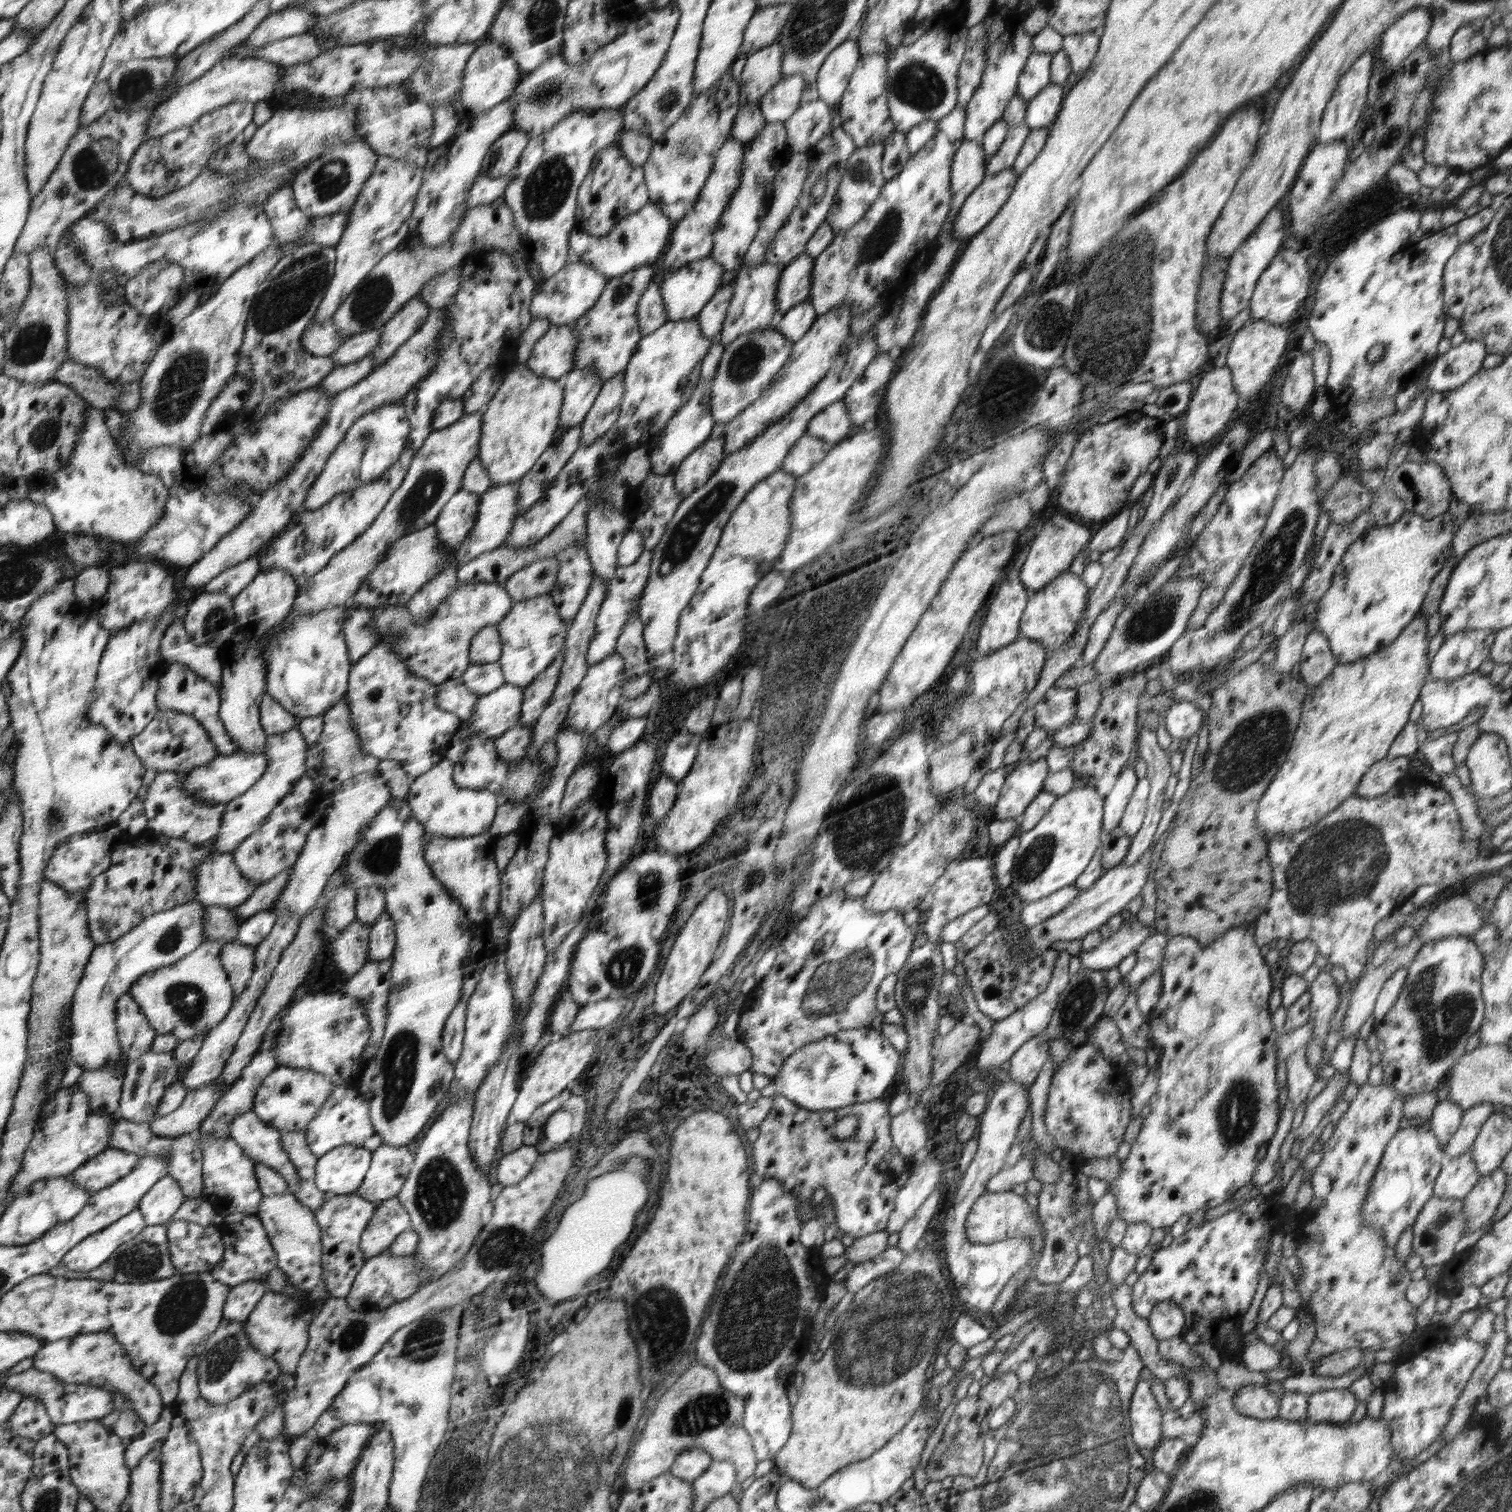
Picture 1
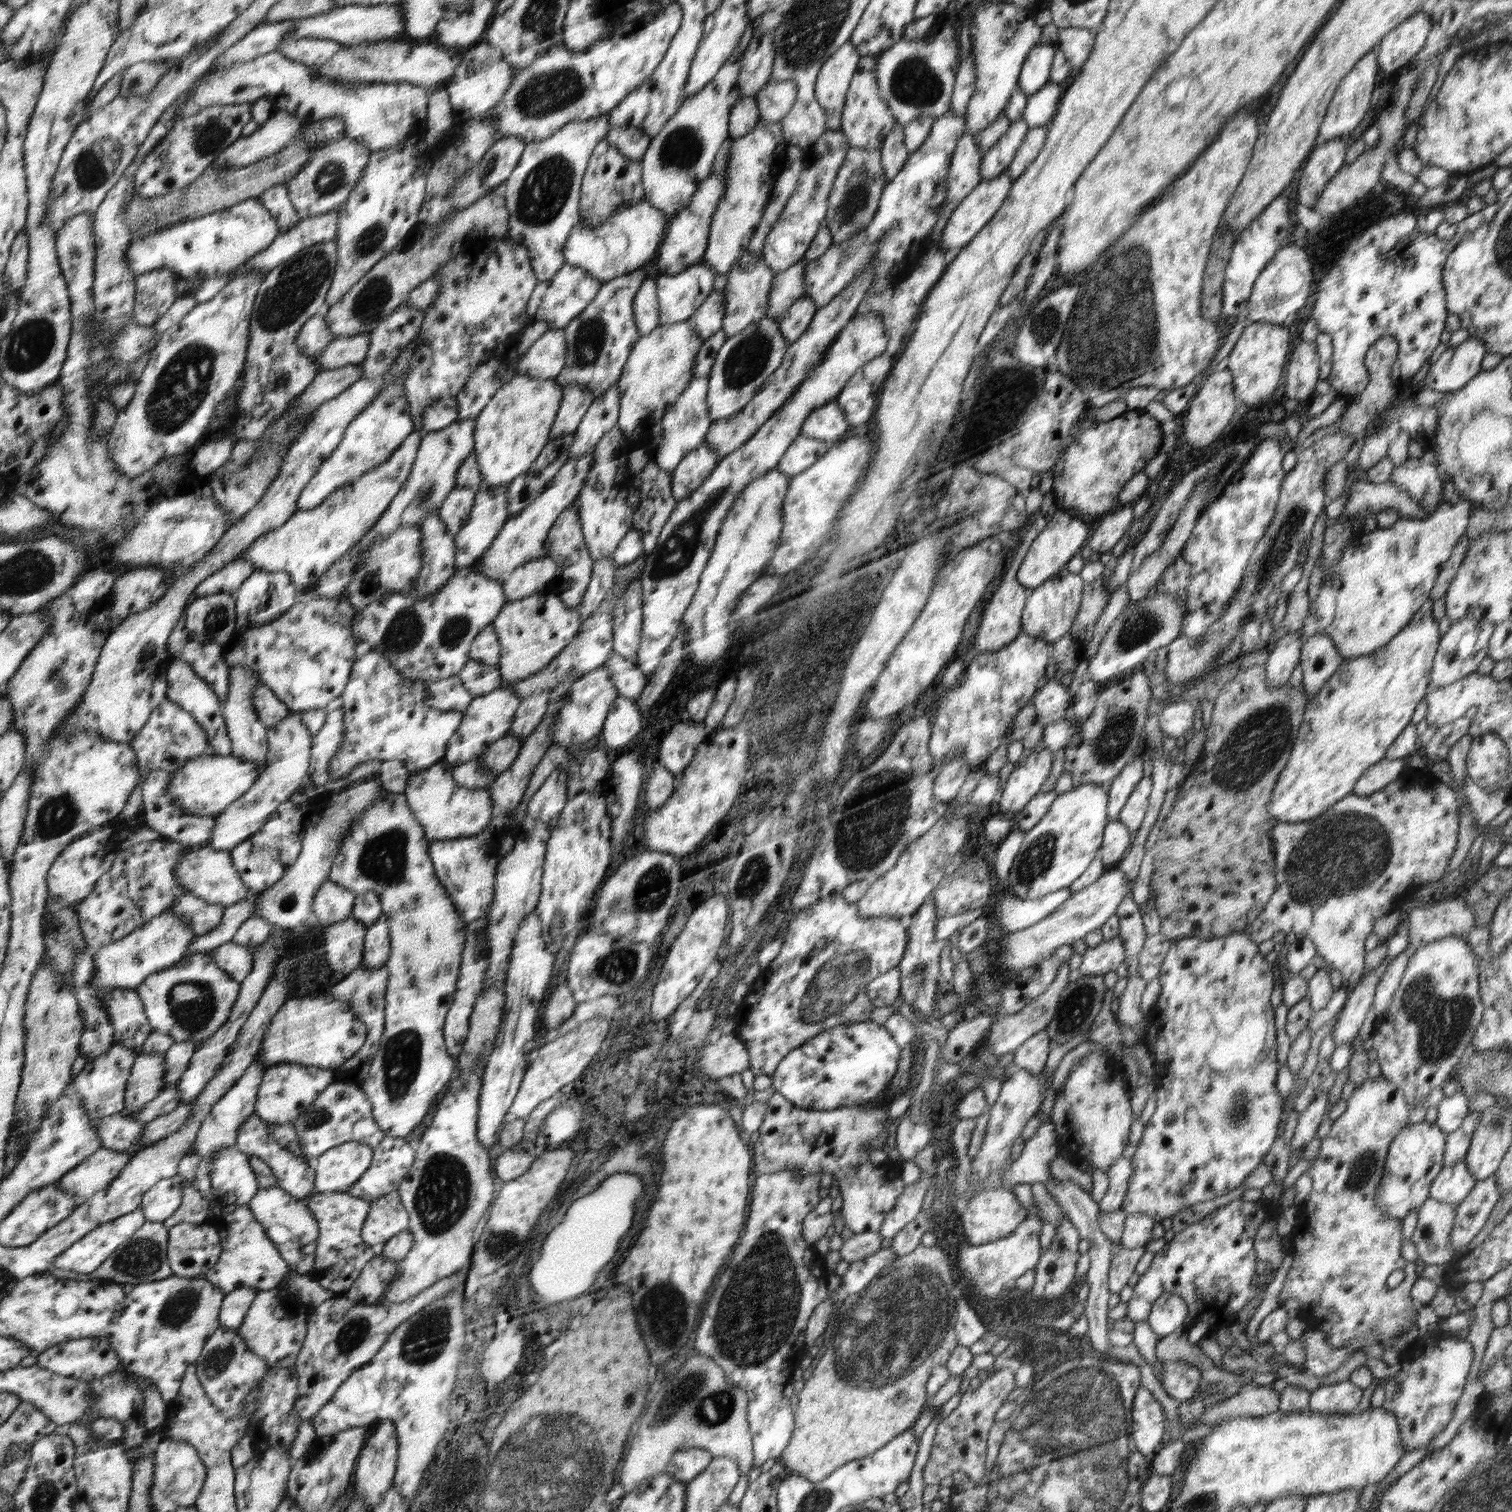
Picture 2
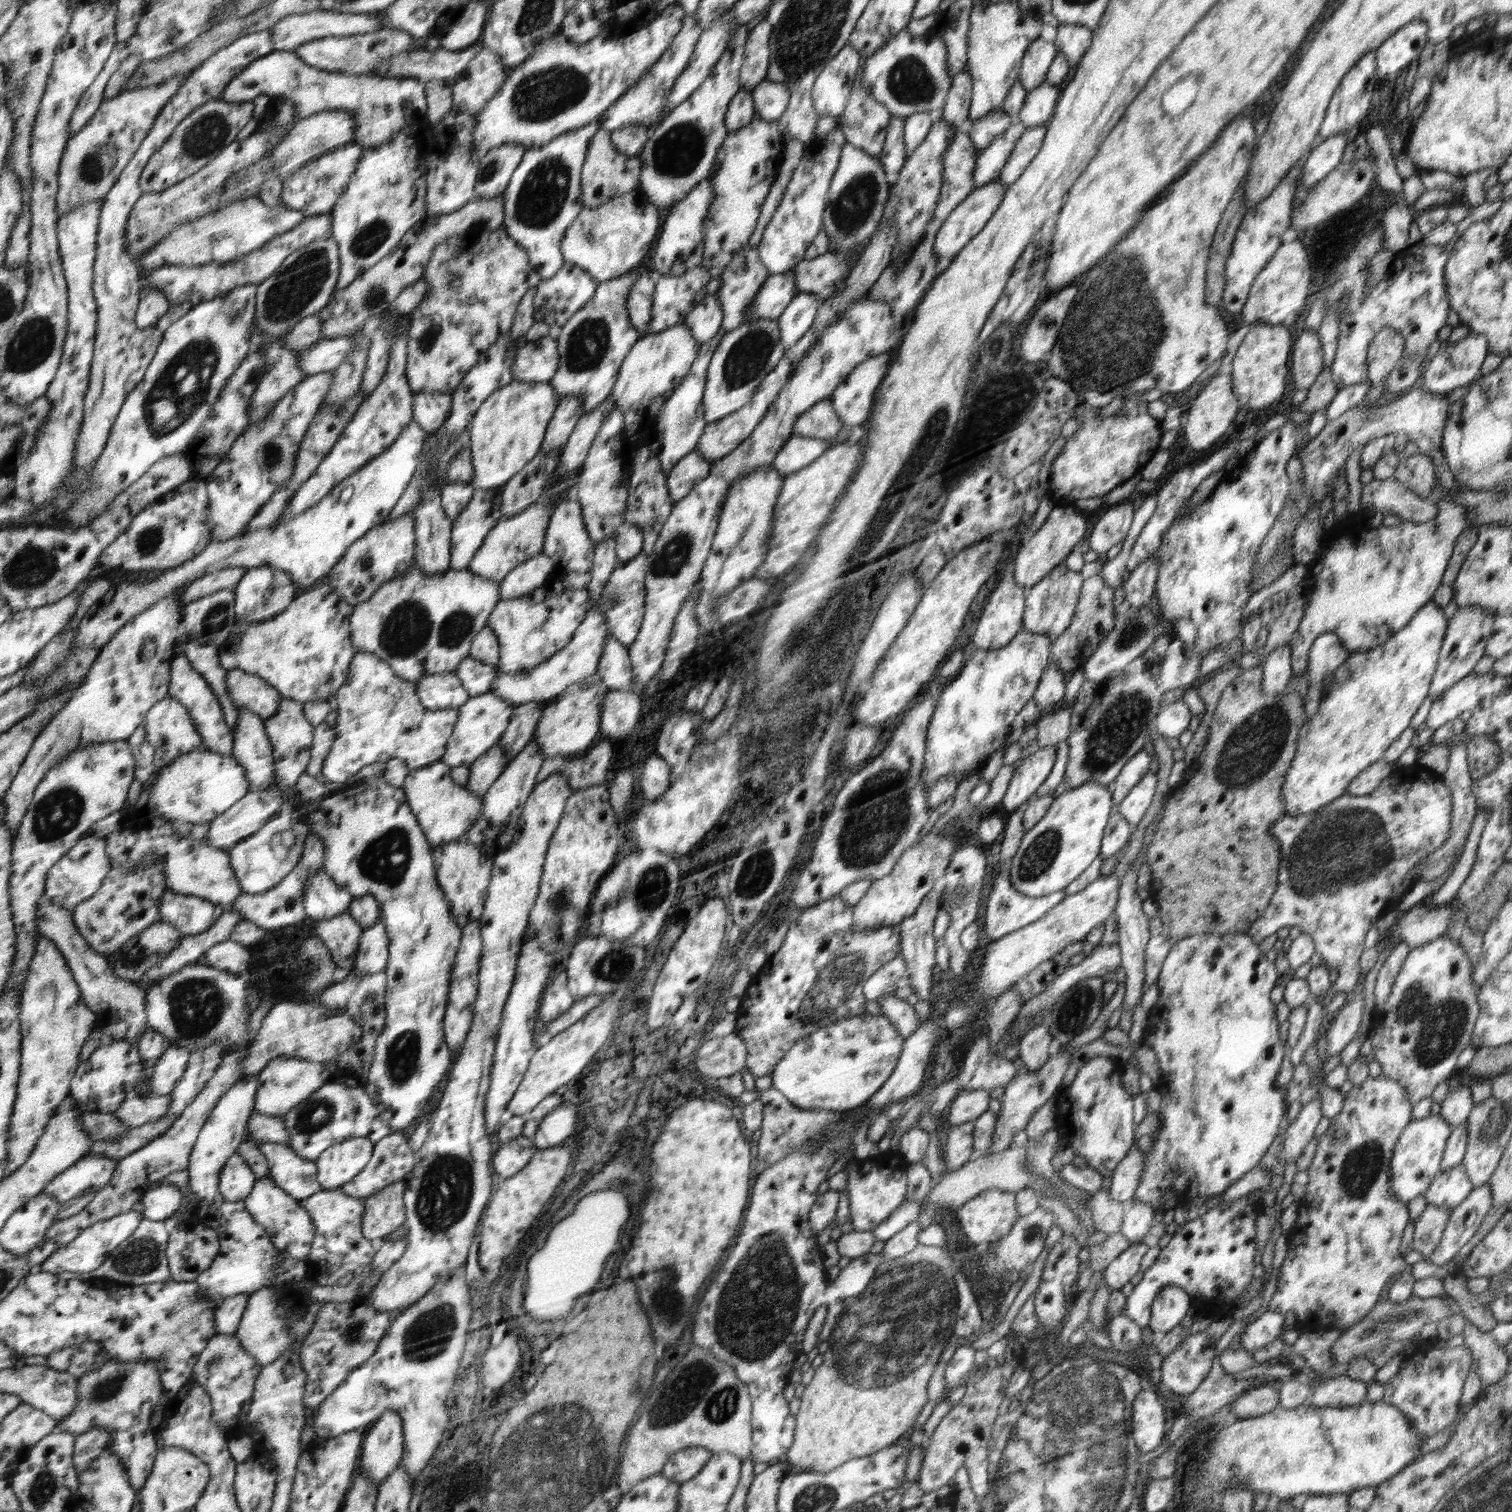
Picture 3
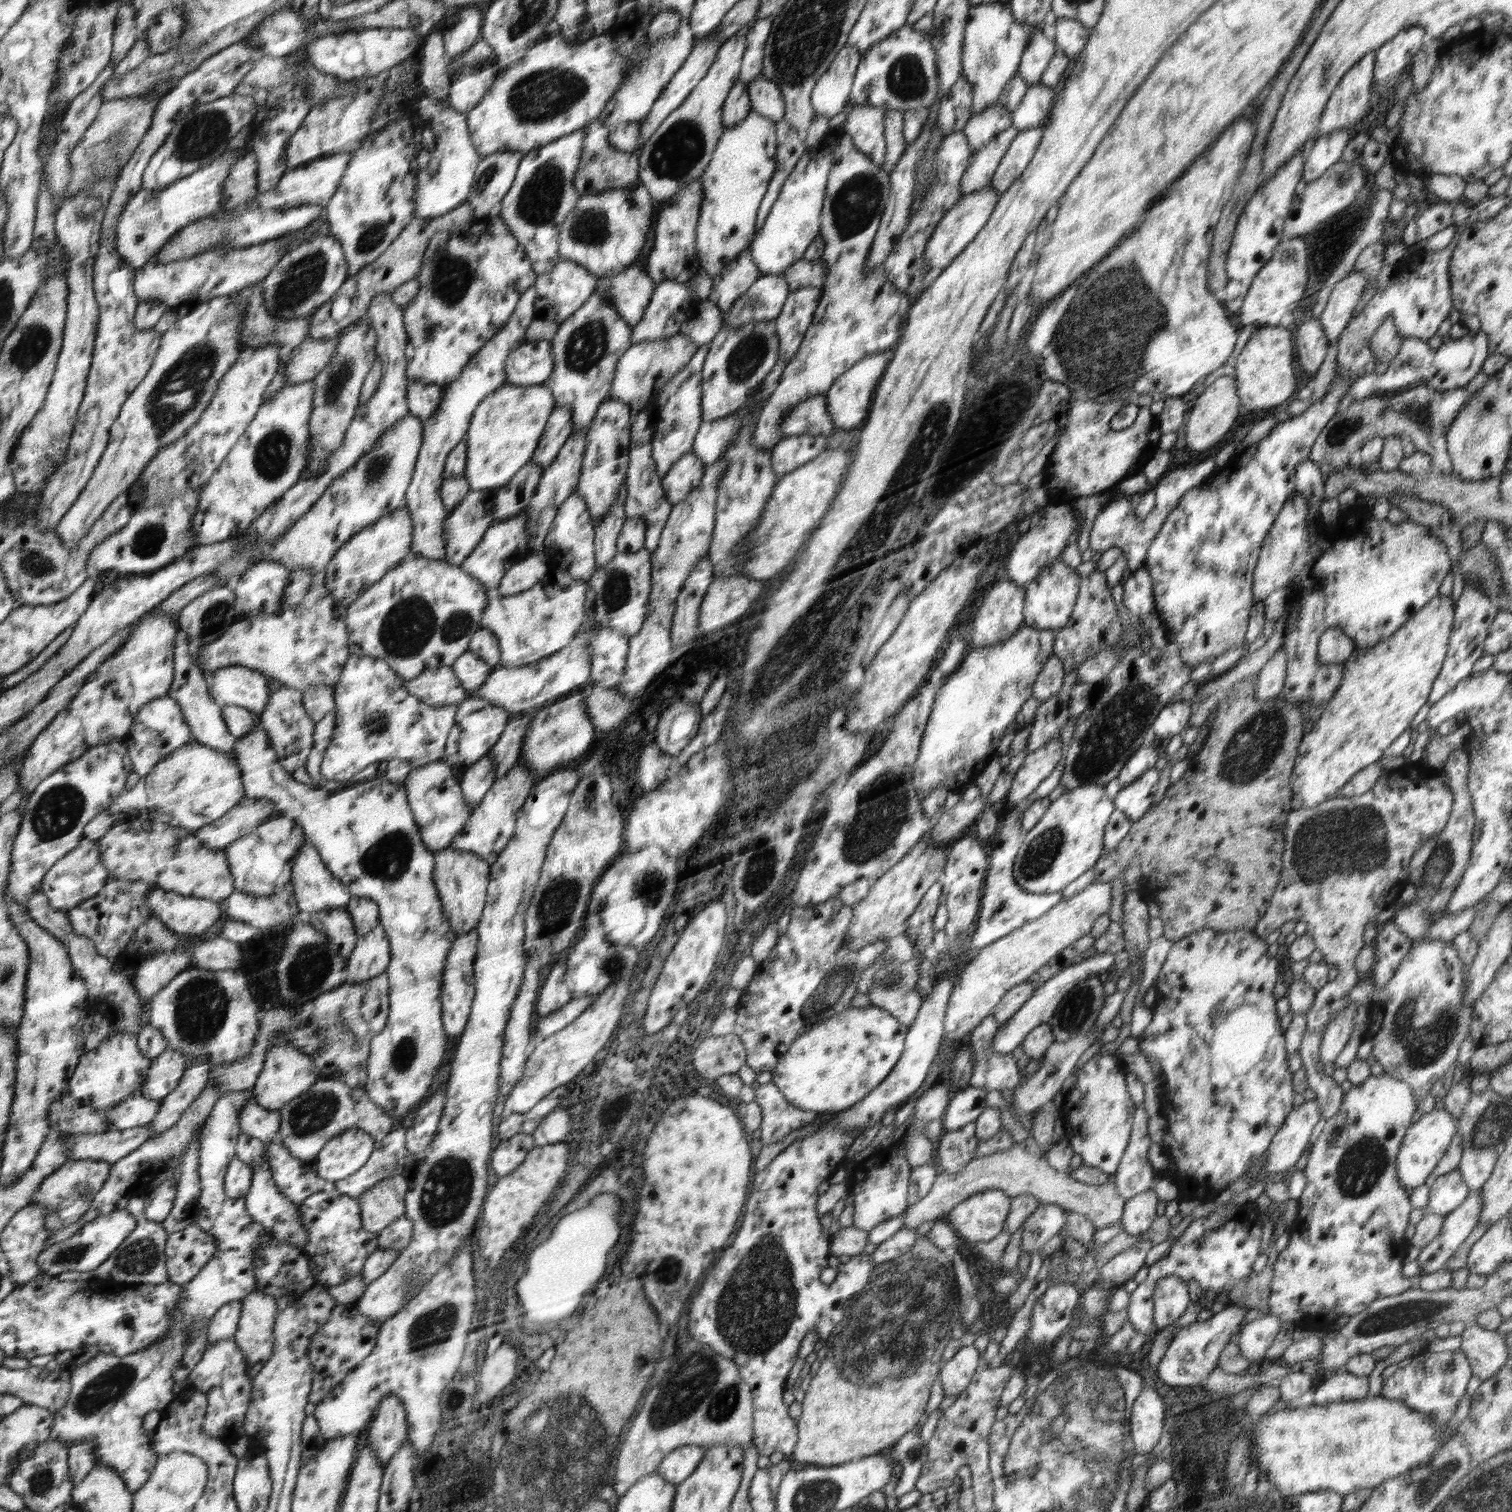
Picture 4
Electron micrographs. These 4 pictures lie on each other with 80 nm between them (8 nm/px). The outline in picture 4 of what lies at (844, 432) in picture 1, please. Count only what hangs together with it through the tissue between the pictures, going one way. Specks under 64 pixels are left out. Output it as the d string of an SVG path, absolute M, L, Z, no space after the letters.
M825 393L817 394L798 404L792 413L788 413L782 419L782 425L780 425L782 439L804 434L822 435L824 437L833 435L837 429L828 416L826 404Z

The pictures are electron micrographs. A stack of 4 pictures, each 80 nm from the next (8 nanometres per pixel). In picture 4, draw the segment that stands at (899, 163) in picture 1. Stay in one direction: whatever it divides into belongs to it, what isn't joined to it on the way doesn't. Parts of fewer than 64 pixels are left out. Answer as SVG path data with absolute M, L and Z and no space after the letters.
M888 110L884 115L884 136L886 141L885 161L883 169L891 173L896 168L905 149L903 137L903 112L900 110Z

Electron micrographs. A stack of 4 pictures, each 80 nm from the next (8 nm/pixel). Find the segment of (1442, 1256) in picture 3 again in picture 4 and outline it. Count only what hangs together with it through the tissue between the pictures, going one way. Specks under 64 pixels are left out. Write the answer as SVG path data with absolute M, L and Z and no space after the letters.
M1480 1190L1471 1191L1464 1202L1445 1216L1438 1236L1422 1248L1417 1257L1422 1275L1443 1269L1454 1252L1479 1224L1483 1198Z

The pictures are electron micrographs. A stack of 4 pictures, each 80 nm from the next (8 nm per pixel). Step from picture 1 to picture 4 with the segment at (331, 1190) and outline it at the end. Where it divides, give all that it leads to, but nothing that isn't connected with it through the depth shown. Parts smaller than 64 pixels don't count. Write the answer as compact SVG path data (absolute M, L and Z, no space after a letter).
M356 1126L329 1140L316 1155L317 1172L328 1186L338 1183L367 1164L373 1154L376 1140L373 1135Z

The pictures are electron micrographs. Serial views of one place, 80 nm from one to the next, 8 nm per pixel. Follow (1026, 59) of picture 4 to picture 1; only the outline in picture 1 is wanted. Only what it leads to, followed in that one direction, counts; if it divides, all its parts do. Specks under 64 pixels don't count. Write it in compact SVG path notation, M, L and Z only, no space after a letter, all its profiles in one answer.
M1033 52L1027 58L1026 65L1017 84L1017 95L1032 100L1043 88L1051 83L1051 58L1053 53Z

